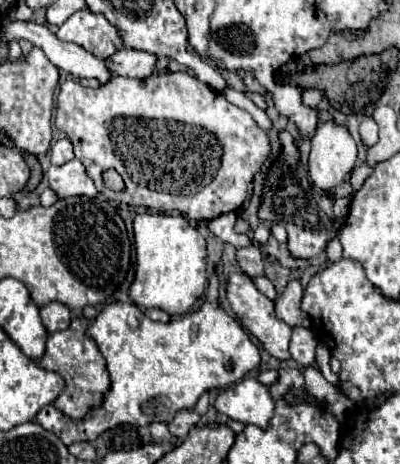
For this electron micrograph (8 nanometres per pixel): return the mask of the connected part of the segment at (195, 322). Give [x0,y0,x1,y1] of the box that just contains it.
[35,295,261,445]

